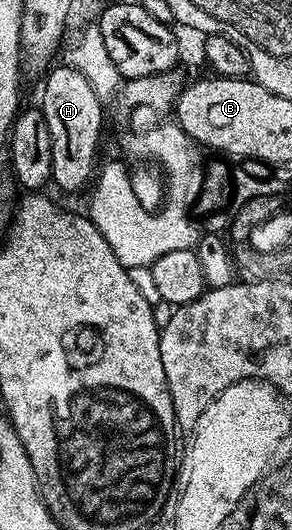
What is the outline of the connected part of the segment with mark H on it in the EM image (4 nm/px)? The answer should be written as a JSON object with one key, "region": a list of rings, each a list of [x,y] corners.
{"region":[[[60,65],[49,68],[44,81],[44,98],[38,101],[44,111],[46,127],[50,127],[52,140],[52,179],[51,184],[76,193],[84,184],[93,180],[98,169],[96,148],[100,145],[100,128],[104,125],[102,98],[94,91],[92,78],[83,68]]]}

